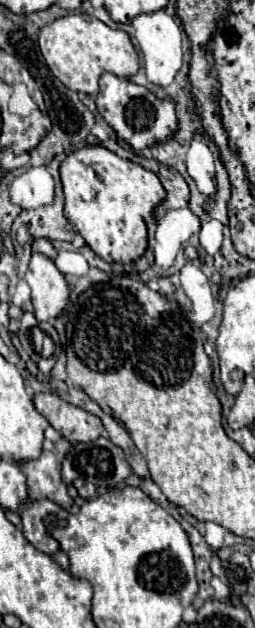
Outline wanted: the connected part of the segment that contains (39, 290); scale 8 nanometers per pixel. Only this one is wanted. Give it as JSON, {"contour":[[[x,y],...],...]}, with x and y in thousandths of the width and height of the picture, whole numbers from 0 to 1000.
{"contour":[[[129,403],[98,447],[122,457],[122,479],[145,511],[224,505],[271,479],[271,457],[216,419],[161,403]]]}

